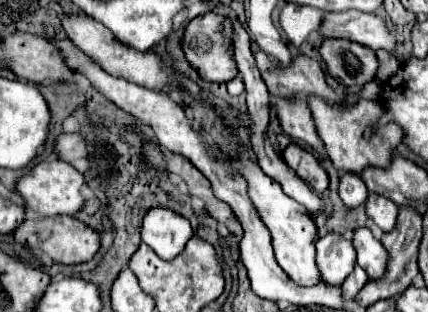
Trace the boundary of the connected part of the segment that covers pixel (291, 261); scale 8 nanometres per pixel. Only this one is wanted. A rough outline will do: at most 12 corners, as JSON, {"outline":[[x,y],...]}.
{"outline":[[252,163],[238,171],[272,233],[278,265],[298,285],[318,285],[318,229],[304,205]]}

